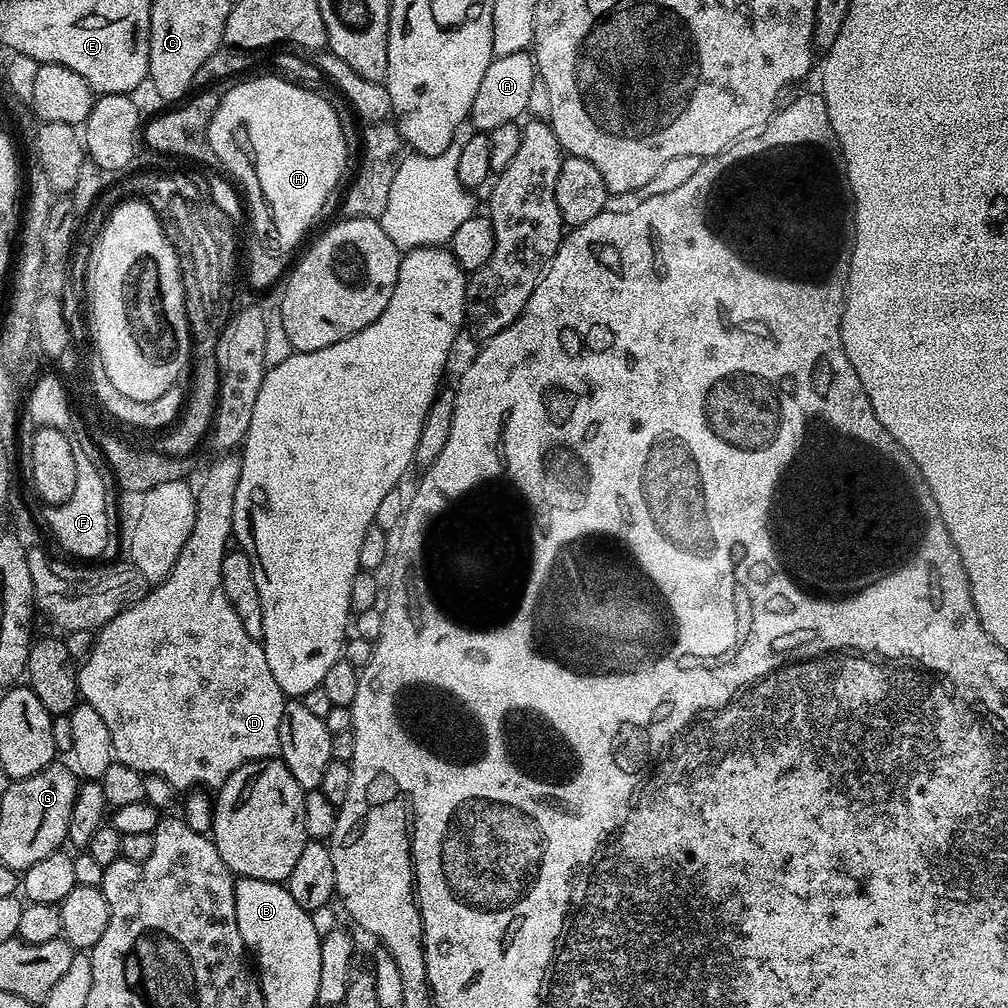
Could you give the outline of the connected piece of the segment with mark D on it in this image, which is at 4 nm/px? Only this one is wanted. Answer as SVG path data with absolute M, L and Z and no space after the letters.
M220 454L216 461L208 468L200 488L195 489L196 517L194 526L190 530L190 538L186 538L186 546L178 554L174 566L167 578L155 585L137 604L130 605L126 610L118 613L113 620L106 622L104 627L95 633L96 641L84 660L84 665L78 668L78 692L83 703L94 708L95 713L106 722L113 742L113 757L119 763L130 766L134 770L144 773L145 777L161 776L172 788L186 788L185 790L219 790L242 766L251 760L270 760L279 757L280 735L278 726L282 722L282 710L286 703L284 691L274 682L274 674L270 674L270 662L266 662L264 645L261 641L250 638L246 629L242 627L242 618L234 614L234 606L230 606L230 598L226 598L226 590L222 590L222 562L225 552L229 551L230 541L233 539L232 519L234 518L234 494L238 490L240 481L240 456L236 454Z

